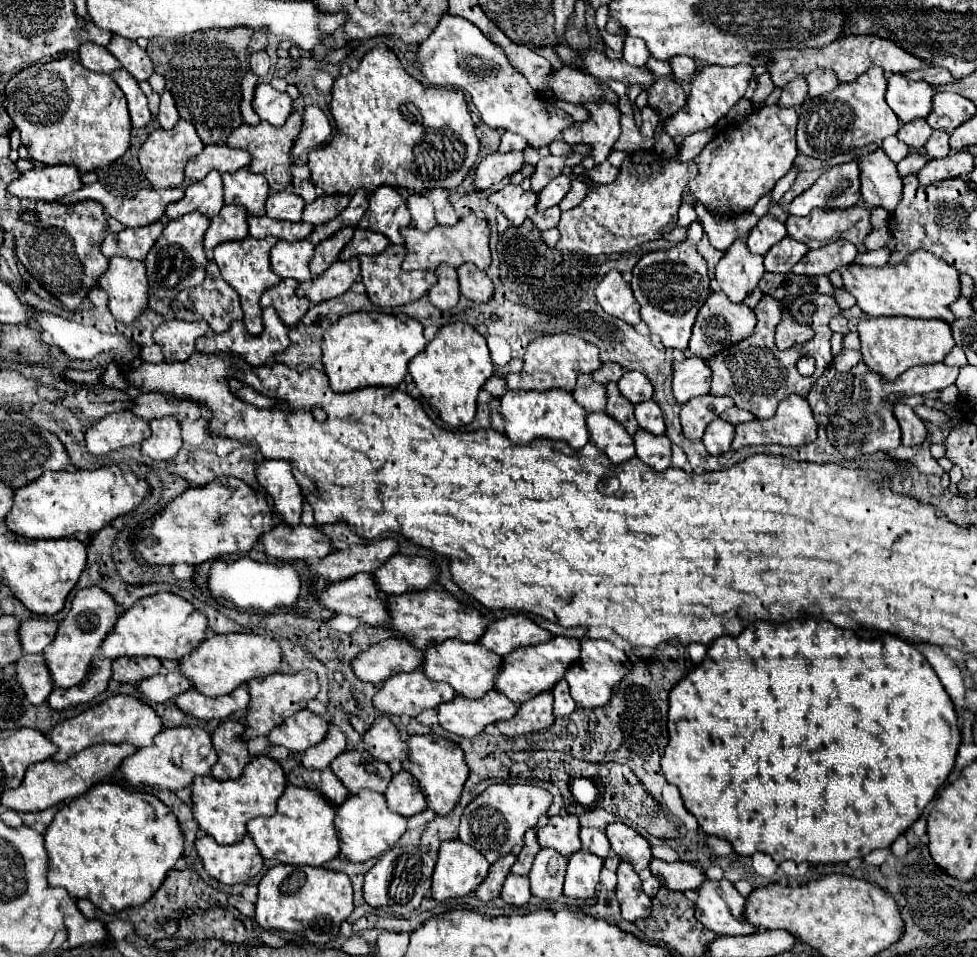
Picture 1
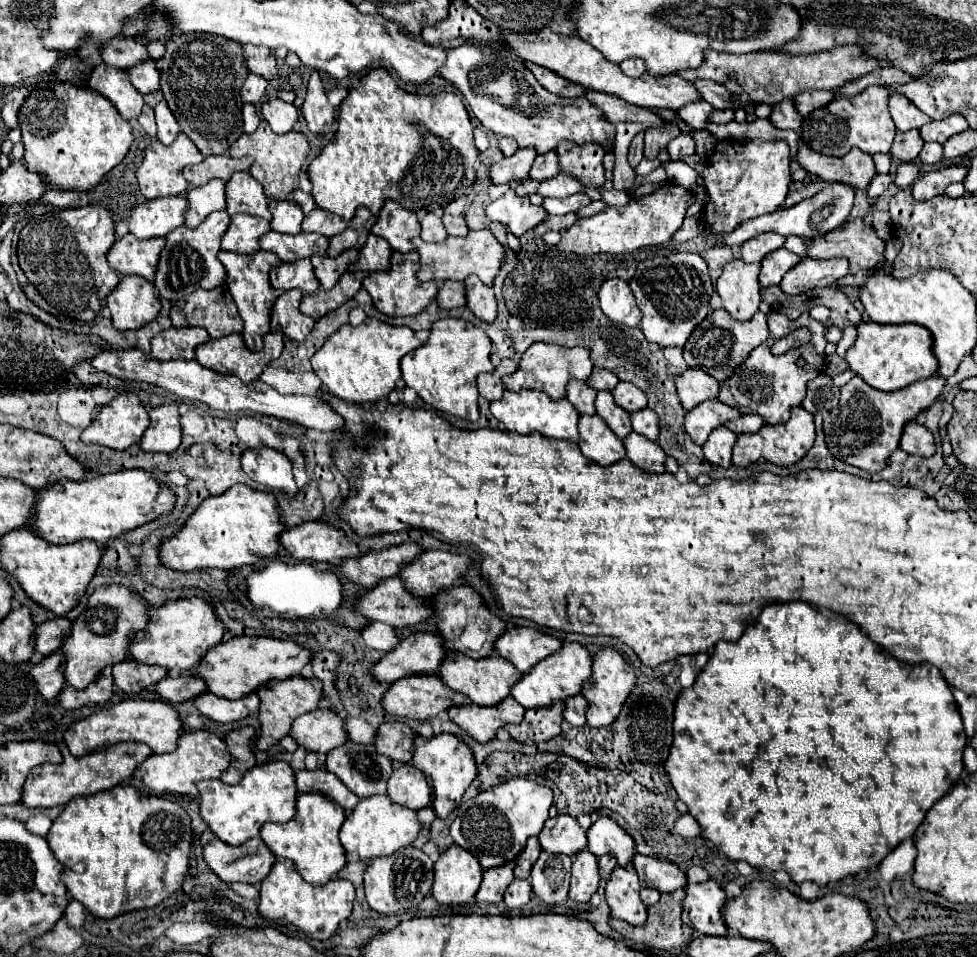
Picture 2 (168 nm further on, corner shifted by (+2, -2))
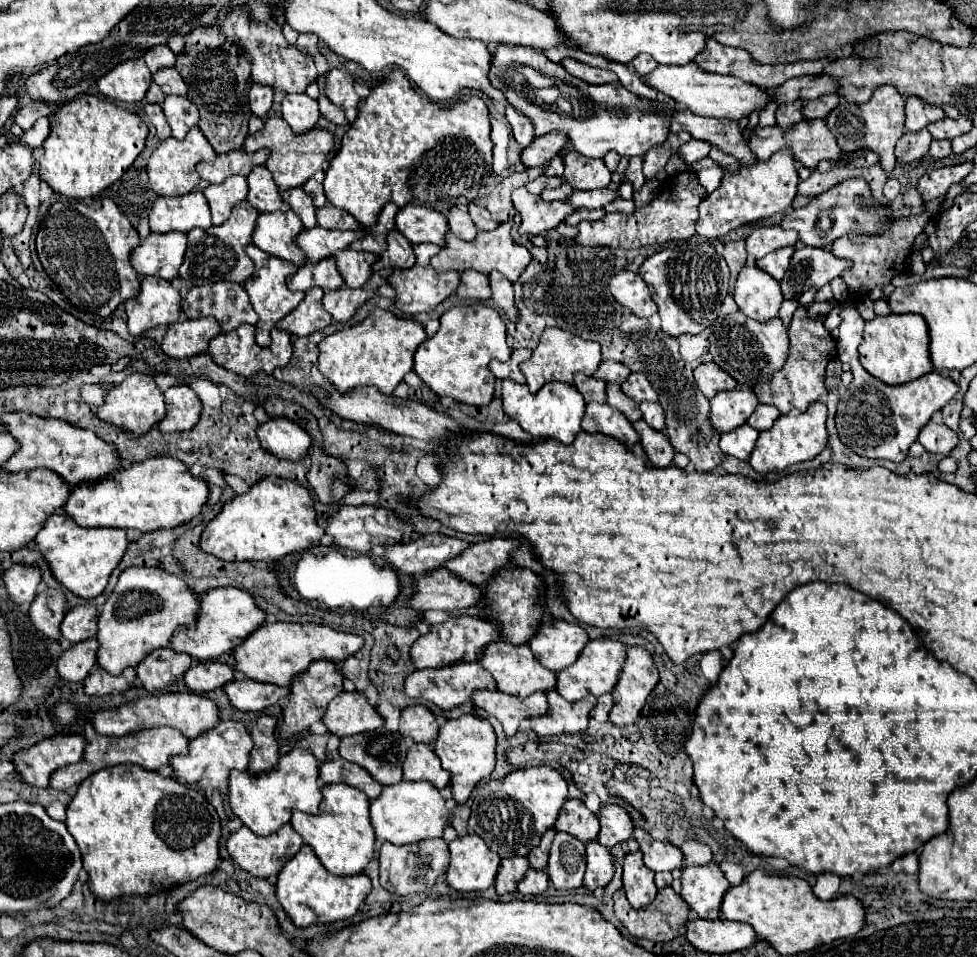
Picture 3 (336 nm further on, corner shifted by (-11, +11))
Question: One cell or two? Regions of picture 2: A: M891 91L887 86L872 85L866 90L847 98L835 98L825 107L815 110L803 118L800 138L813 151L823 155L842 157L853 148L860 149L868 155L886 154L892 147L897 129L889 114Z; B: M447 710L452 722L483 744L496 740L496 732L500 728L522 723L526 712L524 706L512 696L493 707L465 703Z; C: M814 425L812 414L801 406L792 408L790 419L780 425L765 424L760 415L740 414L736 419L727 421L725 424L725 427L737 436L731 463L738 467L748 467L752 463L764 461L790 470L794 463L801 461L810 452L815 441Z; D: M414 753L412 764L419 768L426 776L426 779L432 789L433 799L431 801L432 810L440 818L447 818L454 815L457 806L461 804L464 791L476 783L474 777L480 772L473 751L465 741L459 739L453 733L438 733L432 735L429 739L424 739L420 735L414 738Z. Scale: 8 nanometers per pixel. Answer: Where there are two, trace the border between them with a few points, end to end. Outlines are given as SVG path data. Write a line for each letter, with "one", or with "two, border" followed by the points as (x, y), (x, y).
A: one
B: one
C: two, border (765, 424), (756, 432), (743, 433), (737, 436)
D: one

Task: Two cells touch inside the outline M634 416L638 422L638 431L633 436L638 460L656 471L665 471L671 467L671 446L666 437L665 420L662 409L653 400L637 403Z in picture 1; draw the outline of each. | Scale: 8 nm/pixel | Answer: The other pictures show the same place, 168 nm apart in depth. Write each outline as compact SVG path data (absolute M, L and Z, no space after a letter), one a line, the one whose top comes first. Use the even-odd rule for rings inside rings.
M653 400L637 403L634 407L634 416L639 428L653 433L653 435L665 435L666 426L662 409Z
M638 428L633 441L639 461L646 463L656 471L665 471L671 467L671 446L673 444L666 434L657 436Z

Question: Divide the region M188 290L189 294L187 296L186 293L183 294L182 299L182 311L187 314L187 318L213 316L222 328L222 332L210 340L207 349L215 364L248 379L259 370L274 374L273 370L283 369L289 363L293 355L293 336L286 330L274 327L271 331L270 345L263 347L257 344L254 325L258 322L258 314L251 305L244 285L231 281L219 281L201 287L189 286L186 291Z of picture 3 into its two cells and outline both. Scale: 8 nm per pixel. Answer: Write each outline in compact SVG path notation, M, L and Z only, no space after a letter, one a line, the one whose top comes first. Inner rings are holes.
M219 281L201 287L189 286L183 294L182 311L188 319L213 316L223 332L231 332L241 323L255 325L258 314L253 309L244 285Z
M241 323L238 328L231 330L231 332L222 331L219 335L214 336L210 340L207 350L211 353L215 364L248 379L248 377L251 377L251 375L257 373L259 370L274 374L273 370L277 368L283 369L289 363L291 355L293 355L292 339L293 336L291 333L274 327L271 331L270 345L266 347L259 346L256 341L256 329L254 329L254 325Z

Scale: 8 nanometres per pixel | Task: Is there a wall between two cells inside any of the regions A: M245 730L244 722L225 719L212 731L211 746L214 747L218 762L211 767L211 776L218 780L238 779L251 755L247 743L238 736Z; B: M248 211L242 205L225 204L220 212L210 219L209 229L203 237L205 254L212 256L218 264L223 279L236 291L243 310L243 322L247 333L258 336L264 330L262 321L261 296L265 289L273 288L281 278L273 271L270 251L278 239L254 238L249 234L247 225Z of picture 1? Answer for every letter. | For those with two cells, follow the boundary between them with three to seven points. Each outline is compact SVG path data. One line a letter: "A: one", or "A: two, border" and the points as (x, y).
A: one
B: two, border (249, 234), (239, 240), (225, 240), (211, 252), (211, 255)

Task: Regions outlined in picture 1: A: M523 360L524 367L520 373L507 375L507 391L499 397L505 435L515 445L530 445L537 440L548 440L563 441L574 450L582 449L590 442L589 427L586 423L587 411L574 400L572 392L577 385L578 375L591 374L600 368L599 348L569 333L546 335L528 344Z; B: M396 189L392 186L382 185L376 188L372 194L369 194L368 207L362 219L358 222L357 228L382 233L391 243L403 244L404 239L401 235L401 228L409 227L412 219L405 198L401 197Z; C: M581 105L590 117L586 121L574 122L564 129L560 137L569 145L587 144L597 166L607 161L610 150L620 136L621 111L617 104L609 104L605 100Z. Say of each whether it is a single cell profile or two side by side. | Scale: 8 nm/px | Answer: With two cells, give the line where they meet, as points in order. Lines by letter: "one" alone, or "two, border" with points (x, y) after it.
A: two, border (507, 390), (531, 389), (538, 391), (556, 387), (571, 392)
B: one
C: one

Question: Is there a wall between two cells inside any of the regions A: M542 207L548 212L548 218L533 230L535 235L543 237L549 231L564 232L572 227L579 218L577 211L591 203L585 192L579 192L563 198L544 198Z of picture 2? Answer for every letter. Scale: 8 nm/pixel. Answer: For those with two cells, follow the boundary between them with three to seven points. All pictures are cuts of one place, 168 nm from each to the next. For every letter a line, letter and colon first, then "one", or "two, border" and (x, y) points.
A: two, border (576, 213), (569, 212), (563, 215), (548, 216)

